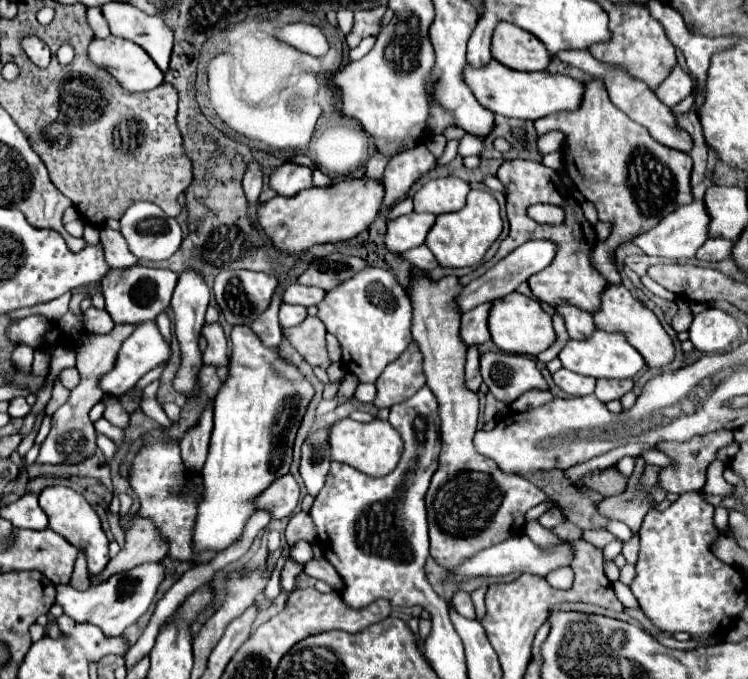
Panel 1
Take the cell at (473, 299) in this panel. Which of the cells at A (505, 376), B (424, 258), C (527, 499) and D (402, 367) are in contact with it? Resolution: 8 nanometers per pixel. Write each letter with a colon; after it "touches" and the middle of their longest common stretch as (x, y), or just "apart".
A: apart
B: apart
C: touches (457, 300)
D: apart

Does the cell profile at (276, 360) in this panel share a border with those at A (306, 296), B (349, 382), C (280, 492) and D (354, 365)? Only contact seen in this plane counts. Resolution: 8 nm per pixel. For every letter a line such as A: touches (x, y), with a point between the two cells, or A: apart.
A: apart
B: apart
C: touches (266, 488)
D: apart

